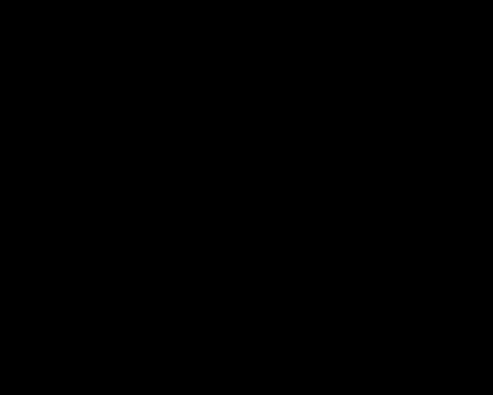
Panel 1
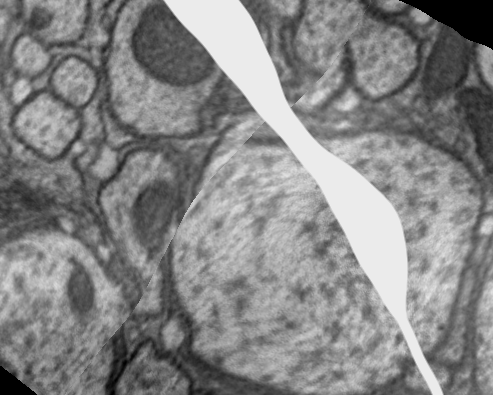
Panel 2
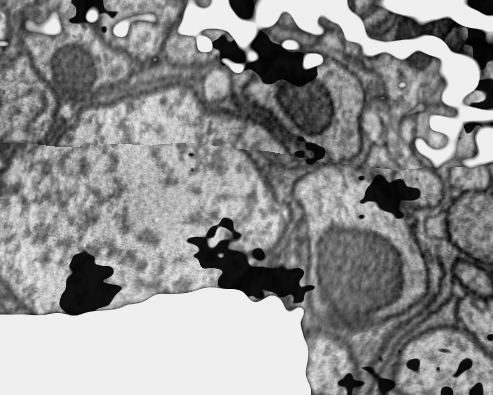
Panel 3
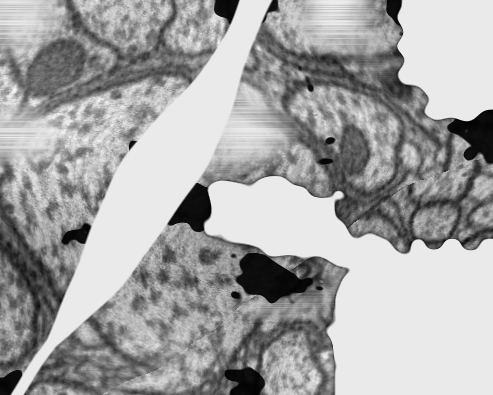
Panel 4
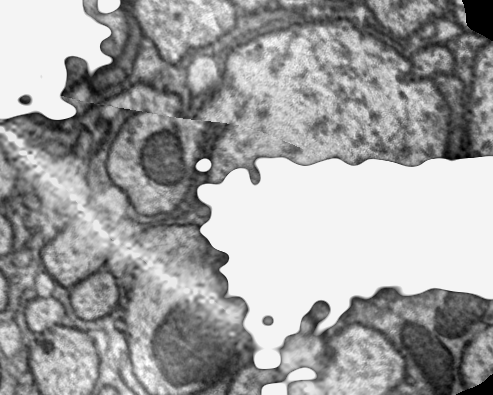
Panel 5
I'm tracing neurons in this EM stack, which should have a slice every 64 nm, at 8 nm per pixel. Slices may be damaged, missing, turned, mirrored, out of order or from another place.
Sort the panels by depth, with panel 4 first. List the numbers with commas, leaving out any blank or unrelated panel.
4, 2, 5, 3

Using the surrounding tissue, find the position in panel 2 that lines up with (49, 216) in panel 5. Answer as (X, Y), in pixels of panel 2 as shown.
(18, 160)

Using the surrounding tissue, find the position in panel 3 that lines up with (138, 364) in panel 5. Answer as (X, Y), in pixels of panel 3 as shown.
(420, 263)

